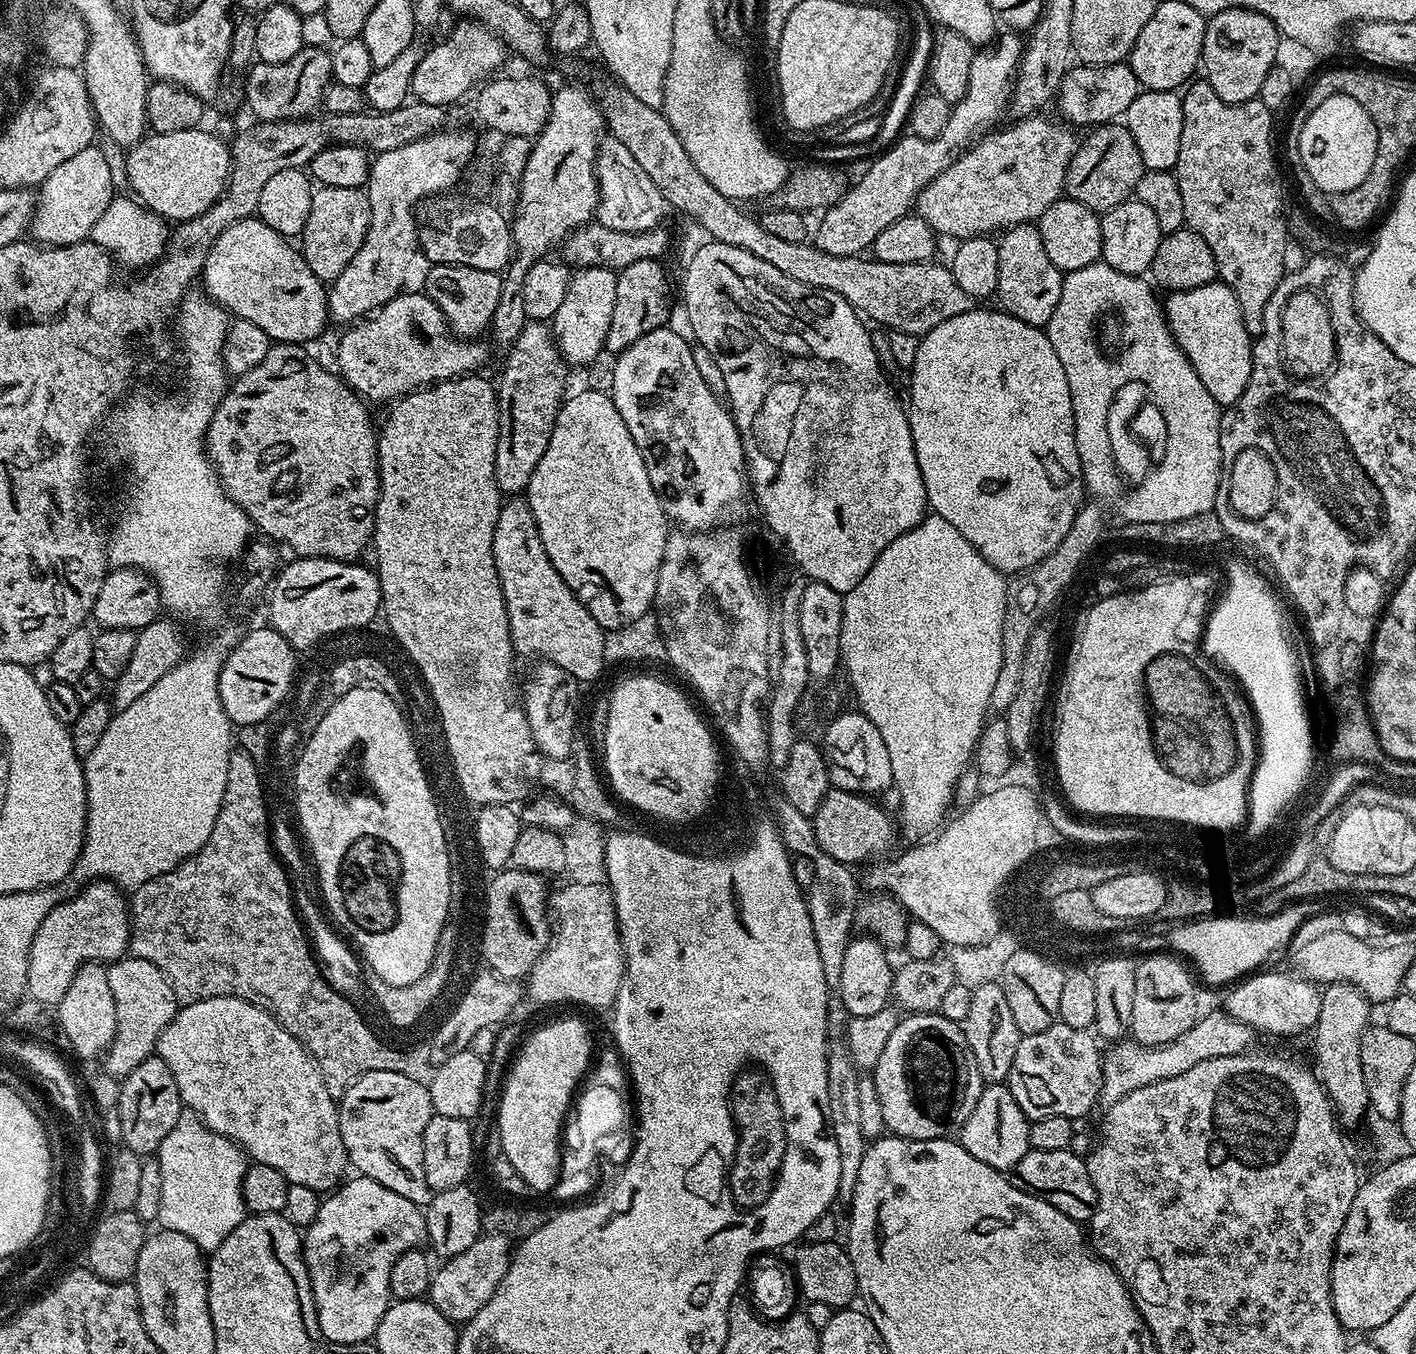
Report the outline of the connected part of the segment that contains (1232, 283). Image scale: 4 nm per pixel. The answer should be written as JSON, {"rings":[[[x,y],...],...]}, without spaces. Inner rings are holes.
{"rings":[[[1196,78],[1183,89],[1182,146],[1178,146],[1175,166],[1178,190],[1182,190],[1182,206],[1186,210],[1184,223],[1198,233],[1214,254],[1217,277],[1234,290],[1242,310],[1242,322],[1253,338],[1264,329],[1263,312],[1270,296],[1285,275],[1282,254],[1290,239],[1288,224],[1284,221],[1284,184],[1272,149],[1272,120],[1274,114],[1260,99],[1241,104],[1222,102],[1208,81]]]}

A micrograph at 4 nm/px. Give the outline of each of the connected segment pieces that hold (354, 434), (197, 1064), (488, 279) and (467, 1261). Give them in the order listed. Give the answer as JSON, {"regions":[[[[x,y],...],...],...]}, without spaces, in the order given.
{"regions":[[[[279,342],[273,343],[262,362],[254,366],[254,368],[248,373],[237,375],[235,379],[232,380],[234,381],[233,384],[231,381],[230,387],[227,389],[227,391],[225,391],[224,395],[221,396],[220,403],[217,404],[214,414],[210,418],[210,426],[208,427],[207,434],[204,436],[204,447],[208,454],[208,461],[212,463],[213,468],[216,469],[216,476],[218,479],[220,479],[221,488],[223,488],[224,491],[227,492],[228,497],[236,503],[239,511],[245,512],[245,514],[252,519],[255,531],[259,533],[259,535],[260,532],[262,535],[264,535],[261,537],[267,538],[269,541],[275,542],[280,546],[285,544],[290,551],[296,552],[292,554],[295,554],[300,558],[306,556],[321,556],[327,560],[347,560],[349,562],[356,562],[361,559],[360,555],[362,555],[364,551],[369,551],[370,545],[372,543],[372,532],[376,529],[376,500],[380,496],[380,465],[376,459],[378,428],[377,425],[372,425],[372,416],[370,413],[368,413],[368,411],[370,411],[369,405],[365,403],[360,393],[354,391],[354,389],[351,388],[345,380],[340,379],[339,375],[337,375],[337,373],[333,371],[331,367],[328,367],[329,369],[323,368],[323,366],[320,365],[319,362],[307,352],[308,350],[309,349],[307,347],[298,344],[282,344]]],[[[215,996],[214,998],[199,1000],[193,1004],[183,1005],[166,1026],[166,1030],[162,1030],[162,1034],[156,1043],[155,1055],[160,1056],[162,1062],[166,1062],[166,1066],[170,1066],[170,1074],[174,1074],[174,1082],[178,1082],[181,1105],[189,1113],[199,1116],[203,1124],[210,1130],[214,1130],[214,1134],[222,1134],[227,1140],[239,1144],[255,1163],[274,1166],[274,1170],[281,1172],[287,1178],[289,1184],[310,1186],[321,1194],[335,1189],[341,1183],[342,1177],[340,1178],[340,1175],[343,1174],[344,1168],[349,1167],[349,1163],[346,1150],[342,1146],[337,1101],[330,1094],[330,1090],[326,1090],[326,1082],[322,1078],[316,1059],[276,1021],[275,1016],[267,1008],[259,1008],[257,1004],[251,1004],[249,1000],[234,998],[233,996]]],[[[437,264],[427,270],[427,296],[437,304],[453,334],[461,338],[479,337],[480,331],[489,327],[495,306],[498,305],[499,291],[502,290],[501,277],[494,272],[453,264]]],[[[481,1234],[474,1242],[474,1246],[462,1250],[462,1254],[445,1259],[441,1263],[444,1265],[441,1268],[439,1265],[433,1271],[427,1299],[447,1320],[463,1322],[474,1318],[474,1314],[478,1314],[478,1310],[482,1310],[482,1306],[490,1302],[502,1278],[506,1278],[510,1270],[514,1248],[508,1244],[511,1244],[509,1237],[502,1234]]]]}

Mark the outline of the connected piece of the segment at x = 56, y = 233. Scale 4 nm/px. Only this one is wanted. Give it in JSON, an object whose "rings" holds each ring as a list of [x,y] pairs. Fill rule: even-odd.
{"rings":[[[96,147],[78,150],[74,158],[66,158],[38,185],[36,213],[32,215],[30,236],[44,246],[77,244],[91,237],[98,218],[106,214],[106,206],[114,198],[109,163]]]}

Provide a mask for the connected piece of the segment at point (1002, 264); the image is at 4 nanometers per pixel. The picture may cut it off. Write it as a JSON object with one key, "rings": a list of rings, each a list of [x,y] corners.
{"rings":[[[1035,223],[1015,224],[999,237],[995,299],[1000,300],[999,307],[1014,318],[1035,328],[1044,328],[1050,322],[1050,314],[1054,314],[1054,306],[1058,306],[1064,277],[1065,273],[1060,272],[1046,255],[1042,234]]]}

